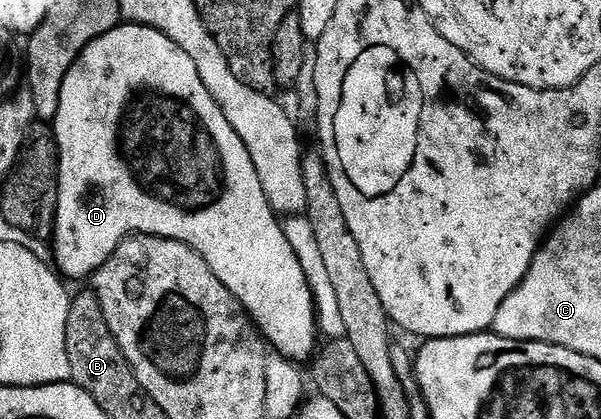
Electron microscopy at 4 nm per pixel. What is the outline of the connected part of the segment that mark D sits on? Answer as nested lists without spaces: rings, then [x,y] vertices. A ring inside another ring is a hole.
[[[121,23],[114,30],[110,30],[105,36],[100,36],[94,42],[90,42],[90,46],[86,46],[86,50],[74,62],[74,66],[66,74],[66,78],[62,82],[62,94],[58,102],[58,114],[54,121],[56,133],[54,139],[58,147],[60,147],[60,193],[58,194],[58,210],[56,211],[56,230],[54,233],[54,245],[56,244],[56,264],[61,277],[72,280],[84,280],[95,276],[96,271],[106,263],[107,260],[114,254],[114,250],[122,241],[128,239],[129,236],[137,234],[142,236],[161,236],[167,240],[177,240],[186,246],[190,246],[199,254],[206,262],[206,266],[210,266],[210,270],[214,270],[214,274],[218,274],[218,282],[222,282],[222,286],[226,286],[226,290],[230,290],[230,294],[234,294],[234,298],[238,298],[238,302],[242,302],[242,306],[248,312],[248,317],[254,321],[257,328],[260,330],[260,335],[264,337],[265,341],[273,349],[288,350],[284,348],[312,348],[317,347],[316,340],[318,341],[318,329],[316,326],[316,307],[314,306],[314,298],[310,286],[306,282],[306,274],[302,274],[302,262],[298,262],[298,254],[294,254],[294,250],[290,247],[290,242],[286,238],[286,234],[282,230],[281,217],[277,215],[275,210],[270,206],[270,202],[266,200],[266,193],[262,190],[262,185],[258,180],[258,173],[254,168],[254,163],[251,161],[251,156],[247,152],[246,146],[243,144],[242,139],[235,133],[233,126],[226,120],[226,114],[222,114],[222,110],[218,106],[218,102],[214,102],[214,98],[210,94],[210,90],[206,90],[206,86],[202,82],[202,78],[198,74],[198,66],[194,66],[194,61],[191,60],[190,54],[186,54],[186,50],[182,50],[170,38],[166,38],[166,34],[162,34],[158,30],[154,30],[146,25],[134,23]]]

